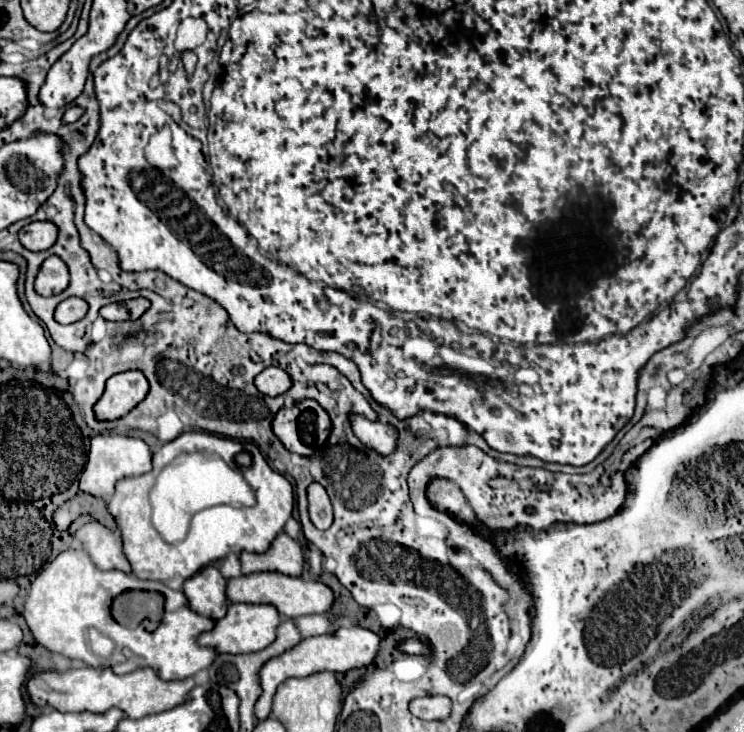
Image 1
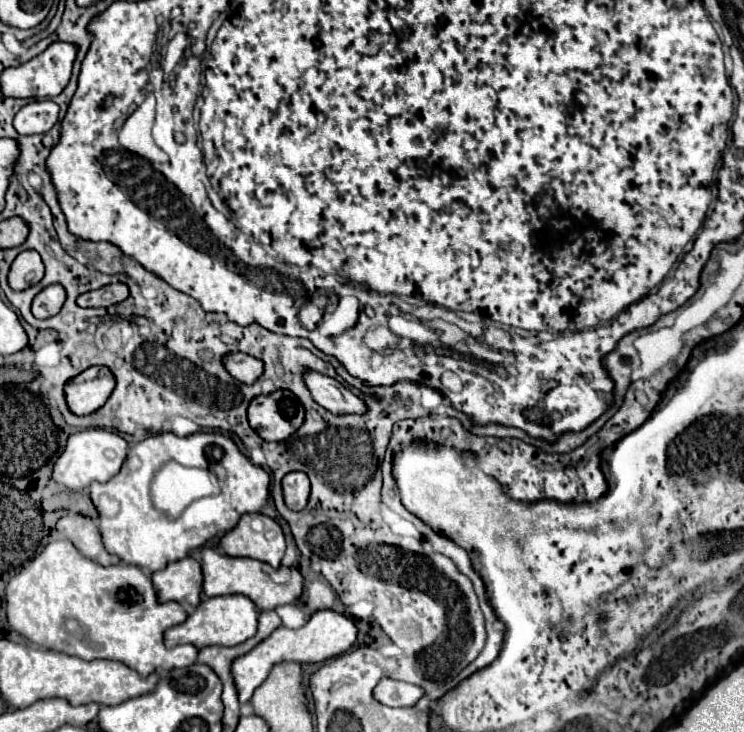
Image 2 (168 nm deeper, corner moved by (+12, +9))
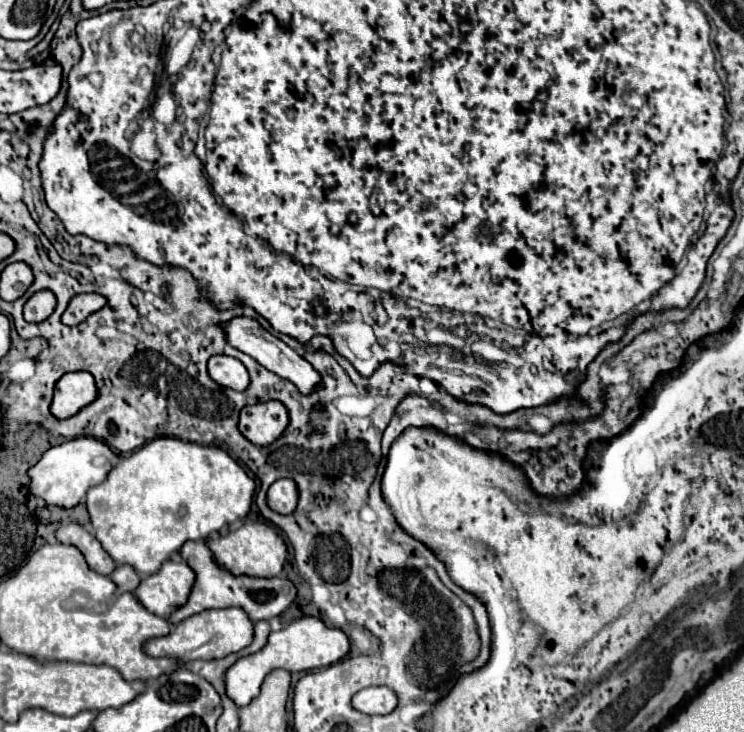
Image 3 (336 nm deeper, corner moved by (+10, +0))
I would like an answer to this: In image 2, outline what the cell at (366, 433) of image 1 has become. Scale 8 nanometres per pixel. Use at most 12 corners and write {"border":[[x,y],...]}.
{"border":[[319,372],[305,382],[315,402],[337,416],[363,416],[367,404]]}

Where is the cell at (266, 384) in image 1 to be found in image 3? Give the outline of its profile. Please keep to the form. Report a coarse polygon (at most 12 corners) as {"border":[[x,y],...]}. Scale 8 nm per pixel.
{"border":[[213,355],[209,377],[221,387],[245,391],[249,373],[235,357]]}

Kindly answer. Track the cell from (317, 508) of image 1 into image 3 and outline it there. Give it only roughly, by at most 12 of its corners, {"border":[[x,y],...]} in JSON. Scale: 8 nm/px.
{"border":[[277,479],[267,491],[267,505],[281,515],[297,507],[293,479]]}

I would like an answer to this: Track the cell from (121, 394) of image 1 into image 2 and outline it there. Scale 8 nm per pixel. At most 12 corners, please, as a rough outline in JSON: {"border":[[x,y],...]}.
{"border":[[91,366],[65,386],[67,406],[85,416],[115,390],[107,366]]}

